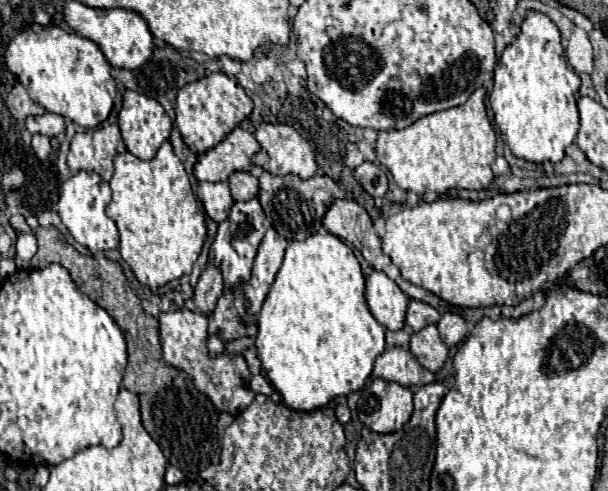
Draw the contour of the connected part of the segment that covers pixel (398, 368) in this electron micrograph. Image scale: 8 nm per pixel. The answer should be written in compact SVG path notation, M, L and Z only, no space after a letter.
M393 347L381 353L375 359L373 377L381 377L385 381L397 381L405 387L421 387L435 381L435 375L427 371L419 361L413 357L411 351L403 347Z

